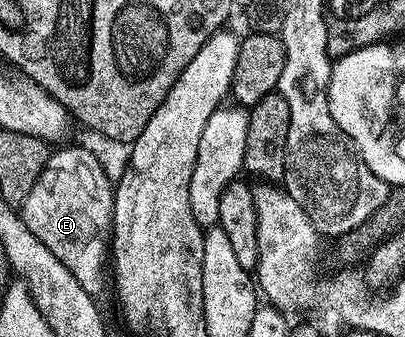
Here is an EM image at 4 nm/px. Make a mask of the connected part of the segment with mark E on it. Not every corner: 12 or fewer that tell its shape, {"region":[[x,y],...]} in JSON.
{"region":[[53,149],[26,228],[93,296],[106,278],[113,179]]}

